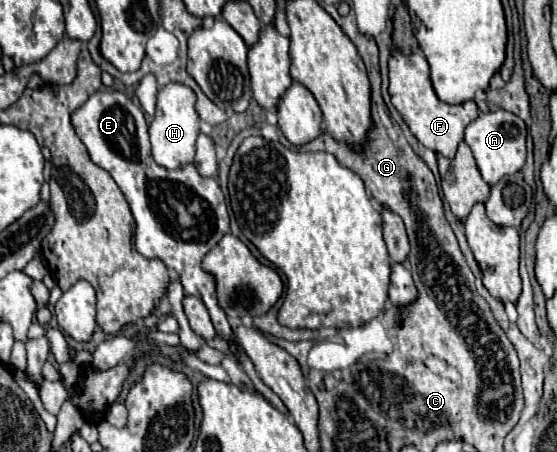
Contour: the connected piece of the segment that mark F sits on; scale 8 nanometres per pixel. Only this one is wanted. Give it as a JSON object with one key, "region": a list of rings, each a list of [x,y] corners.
{"region":[[[417,51],[409,57],[391,55],[391,59],[389,59],[389,79],[391,79],[389,95],[391,95],[393,107],[401,113],[401,117],[409,125],[411,133],[419,139],[419,143],[423,143],[427,149],[435,151],[437,155],[453,159],[459,143],[463,141],[465,127],[479,117],[479,107],[475,101],[465,101],[461,105],[449,105],[449,103],[439,101],[429,77],[431,77],[429,63],[423,53]]]}

